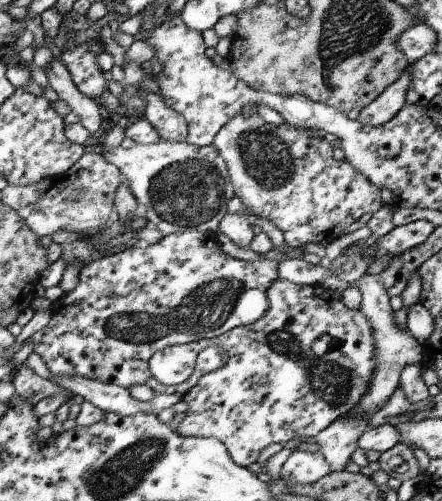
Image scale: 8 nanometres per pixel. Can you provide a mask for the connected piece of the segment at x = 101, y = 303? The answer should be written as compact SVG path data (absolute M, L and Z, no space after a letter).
M194 229L164 235L155 244L132 246L81 268L74 290L51 302L50 321L29 337L32 351L40 356L52 376L80 376L124 389L133 385L146 385L154 393L184 395L204 376L204 370L196 370L196 380L188 380L188 384L162 385L148 372L150 356L182 342L210 339L256 322L266 313L266 290L270 282L277 278L277 264L274 260L255 259L247 262L232 258L220 250L214 236Z

